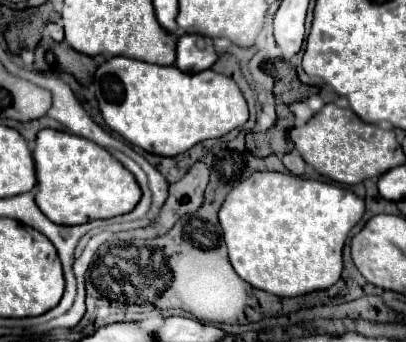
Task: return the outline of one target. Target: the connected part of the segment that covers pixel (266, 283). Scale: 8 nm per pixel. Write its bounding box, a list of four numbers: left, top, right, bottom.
[219,172,363,298]

